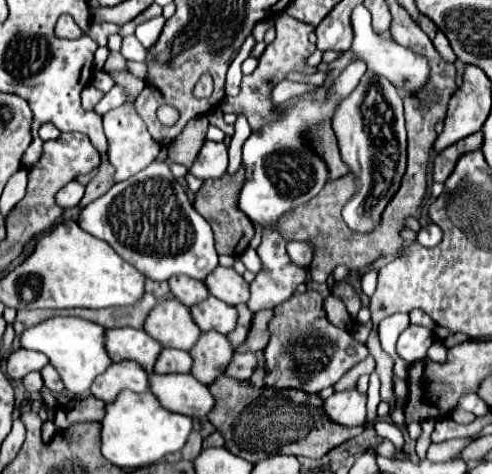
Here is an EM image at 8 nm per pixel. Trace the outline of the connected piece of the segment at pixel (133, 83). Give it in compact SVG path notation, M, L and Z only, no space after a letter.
M108 71L108 75L114 79L114 85L120 85L126 91L126 103L134 103L140 91L144 89L144 81L128 71Z

